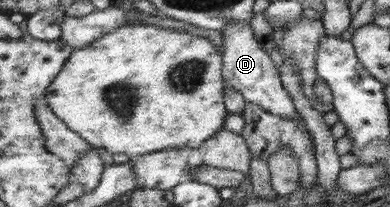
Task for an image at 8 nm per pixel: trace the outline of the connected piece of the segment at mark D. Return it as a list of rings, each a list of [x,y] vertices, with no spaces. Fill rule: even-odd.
[[[228,23],[223,30],[225,53],[223,53],[223,76],[225,84],[240,91],[248,103],[256,103],[260,108],[282,118],[302,118],[289,92],[283,87],[279,69],[274,59],[260,47],[256,33],[249,23]]]

